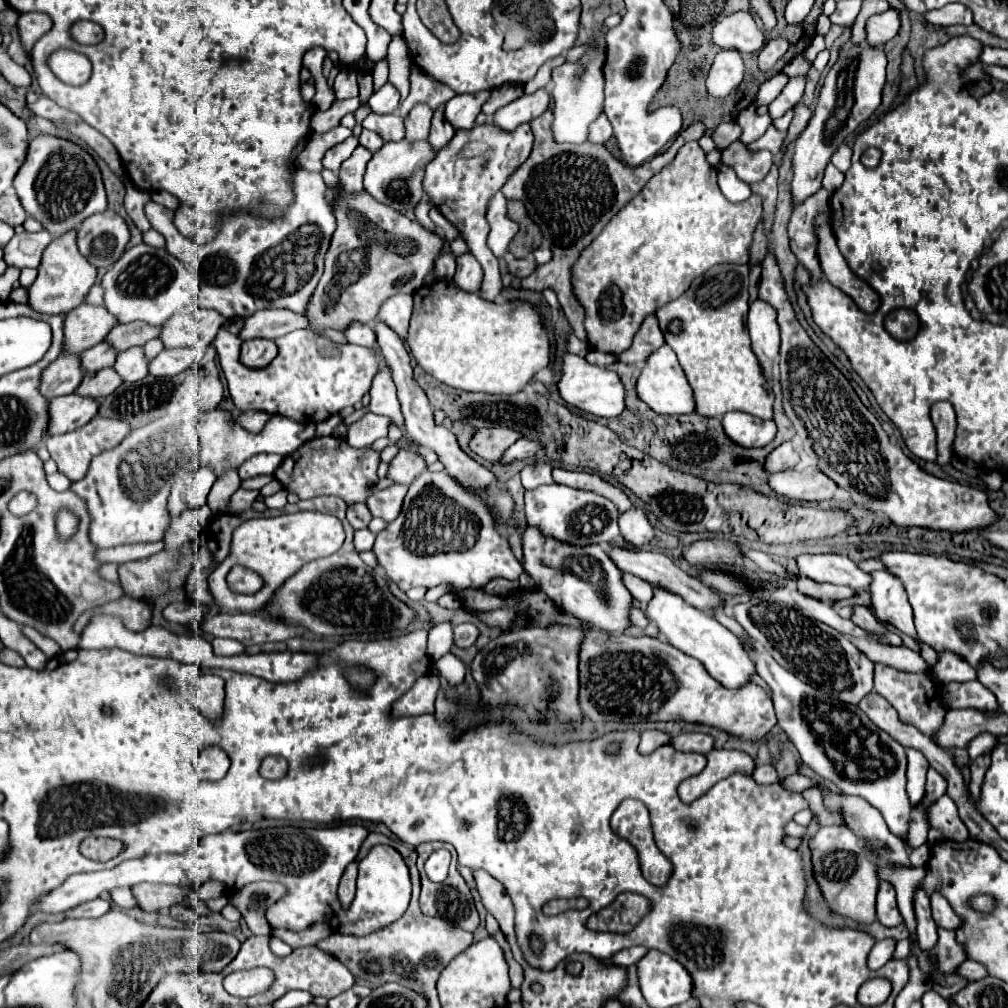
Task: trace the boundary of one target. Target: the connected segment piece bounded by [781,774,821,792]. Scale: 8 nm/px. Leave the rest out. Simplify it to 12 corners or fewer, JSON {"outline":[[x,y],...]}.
{"outline":[[791,774],[783,778],[787,790],[801,790],[809,788],[809,784],[821,784],[815,780]]}

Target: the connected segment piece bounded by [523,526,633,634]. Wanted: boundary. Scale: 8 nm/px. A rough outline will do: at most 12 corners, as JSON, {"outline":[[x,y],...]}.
{"outline":[[525,526],[525,572],[559,608],[627,632],[633,596],[601,546]]}

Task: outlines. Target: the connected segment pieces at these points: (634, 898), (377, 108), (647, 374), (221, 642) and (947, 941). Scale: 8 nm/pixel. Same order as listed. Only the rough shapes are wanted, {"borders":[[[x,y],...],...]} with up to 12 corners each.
{"borders":[[[625,892],[595,912],[595,930],[631,932],[651,910]],[[391,82],[371,94],[377,114],[391,114],[399,106],[399,90]],[[667,344],[647,358],[637,396],[657,414],[691,414],[693,390]],[[215,638],[217,656],[243,654],[245,646],[237,640]],[[939,928],[939,970],[953,974],[965,952],[953,930]]]}

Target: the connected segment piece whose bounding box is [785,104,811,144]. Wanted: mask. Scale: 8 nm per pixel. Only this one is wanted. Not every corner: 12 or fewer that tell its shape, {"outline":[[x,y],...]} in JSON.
{"outline":[[797,104],[787,130],[785,144],[803,132],[811,110]]}

